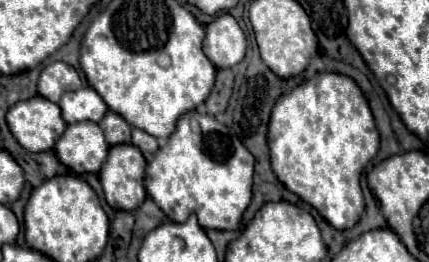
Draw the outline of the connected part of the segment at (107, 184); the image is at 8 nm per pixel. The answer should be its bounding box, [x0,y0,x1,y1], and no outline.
[99,144,147,212]

